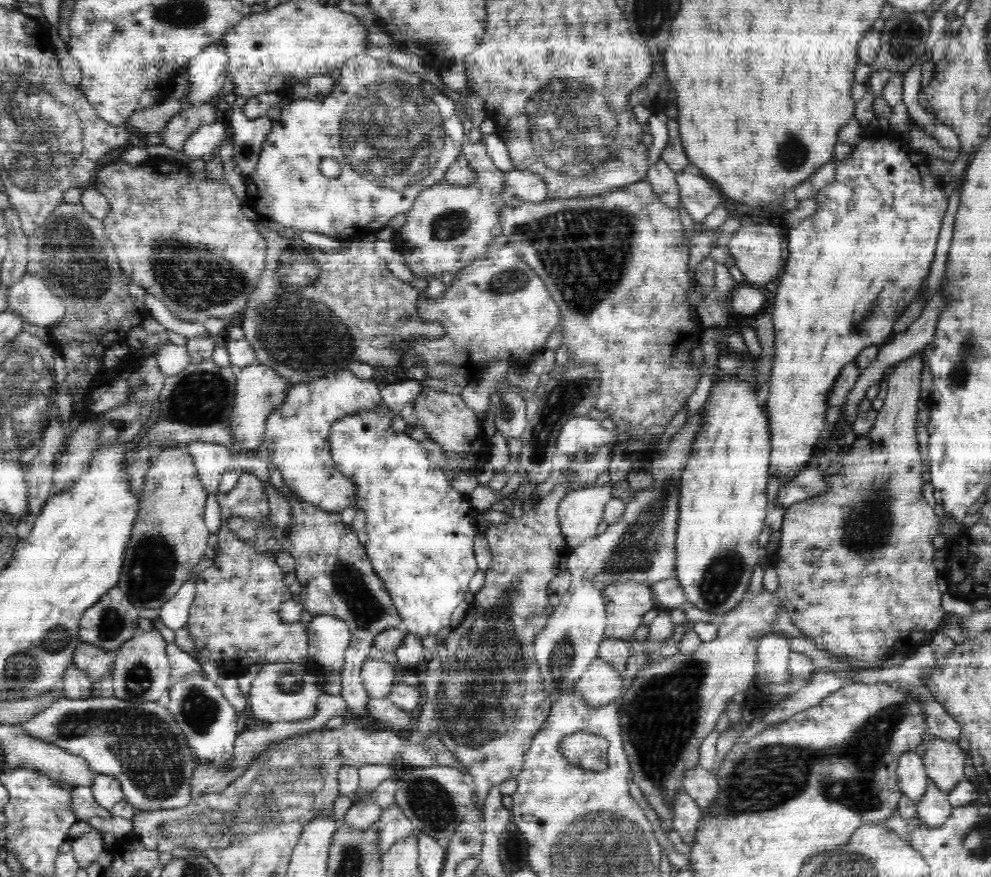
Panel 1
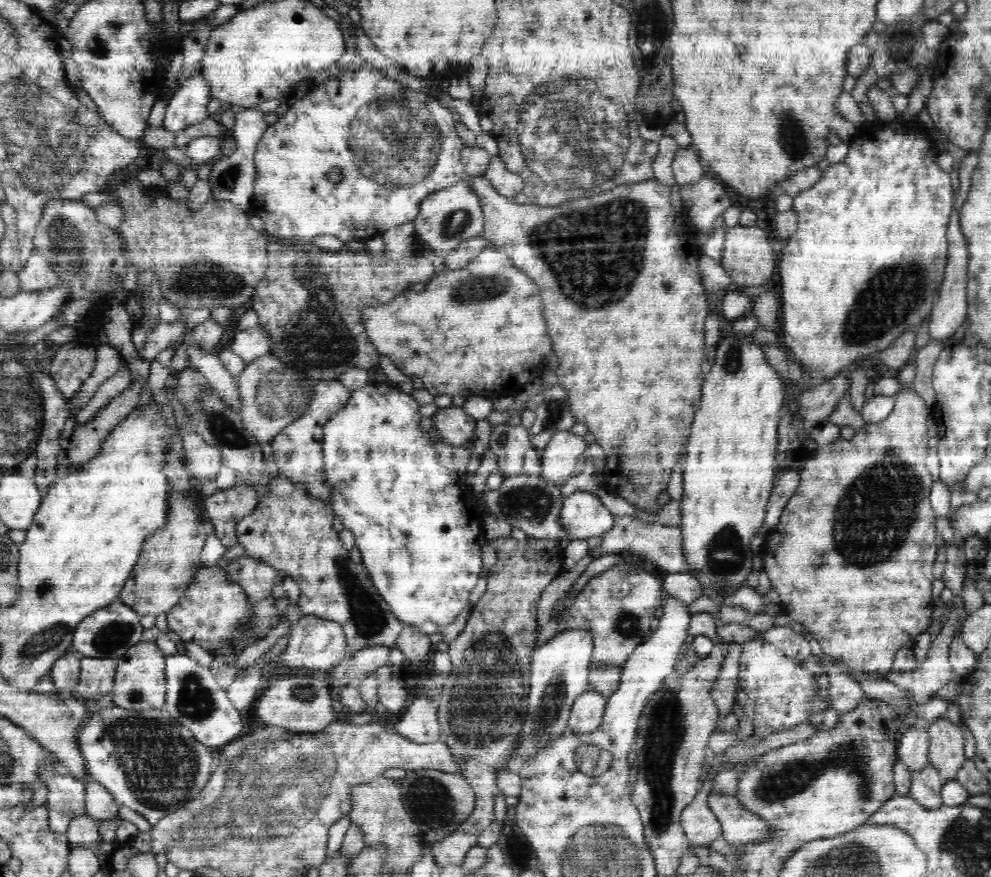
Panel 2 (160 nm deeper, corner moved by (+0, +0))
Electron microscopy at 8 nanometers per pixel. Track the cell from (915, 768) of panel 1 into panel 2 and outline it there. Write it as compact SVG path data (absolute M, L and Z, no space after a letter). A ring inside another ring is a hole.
M918 717L918 725L912 725L900 739L897 755L899 761L904 761L910 774L917 773L929 762L929 725L923 718Z

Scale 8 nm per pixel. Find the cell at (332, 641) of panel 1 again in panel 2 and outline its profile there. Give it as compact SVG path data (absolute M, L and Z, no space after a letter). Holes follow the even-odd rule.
M303 615L291 628L287 647L281 657L281 666L298 672L330 672L348 654L347 638L340 623L324 620L316 615Z

